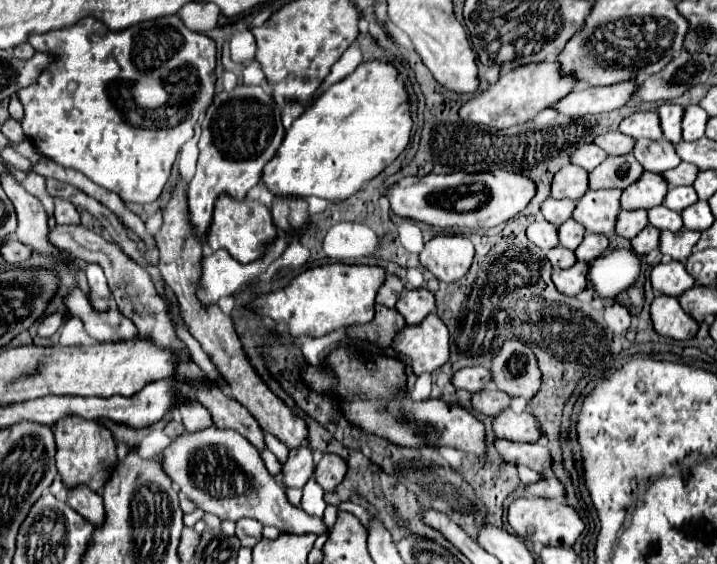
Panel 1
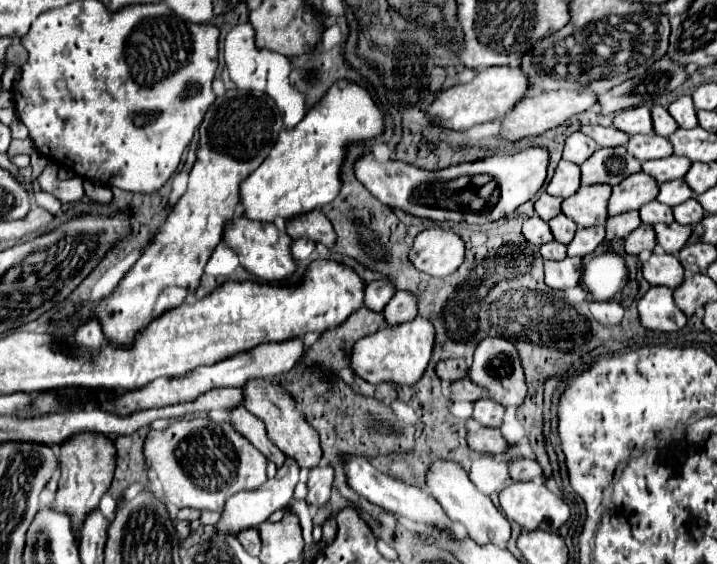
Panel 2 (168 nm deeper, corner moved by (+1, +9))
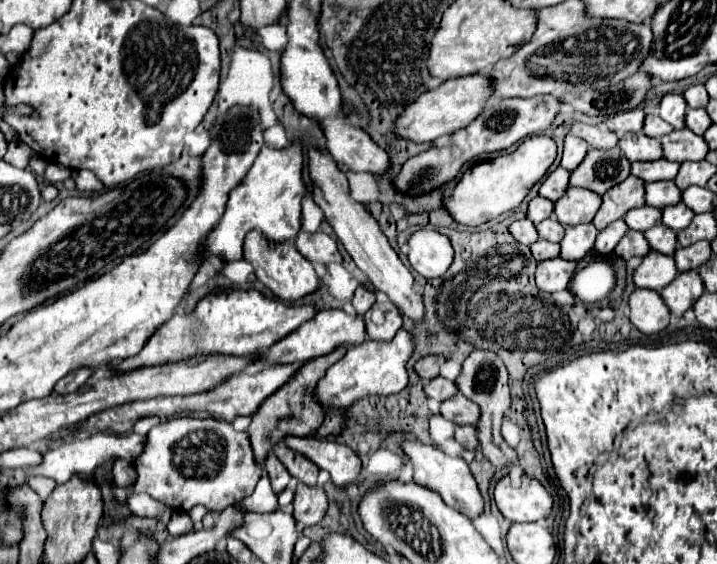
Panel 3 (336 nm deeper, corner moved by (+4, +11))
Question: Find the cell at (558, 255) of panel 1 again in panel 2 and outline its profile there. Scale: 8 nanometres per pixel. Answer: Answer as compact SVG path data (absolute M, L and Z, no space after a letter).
M547 242L547 244L543 244L541 246L541 256L545 258L545 260L563 260L567 254L565 254L565 250L567 250L567 246L565 244L561 244L561 242Z

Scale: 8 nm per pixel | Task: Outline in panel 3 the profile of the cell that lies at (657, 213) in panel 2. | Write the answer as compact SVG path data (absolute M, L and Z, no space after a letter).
M642 206L642 208L634 208L624 216L628 228L632 230L642 230L646 232L648 228L656 226L662 222L662 210L654 208L654 206Z

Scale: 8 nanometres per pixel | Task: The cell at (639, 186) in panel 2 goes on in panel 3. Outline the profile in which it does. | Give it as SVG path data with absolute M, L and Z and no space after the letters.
M628 176L622 184L616 184L602 196L602 206L592 220L598 230L604 230L610 222L622 218L628 210L644 206L644 182L636 176Z

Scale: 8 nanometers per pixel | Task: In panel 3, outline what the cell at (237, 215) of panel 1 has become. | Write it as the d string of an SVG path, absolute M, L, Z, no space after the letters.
M252 230L246 234L244 260L254 266L256 278L264 286L270 288L278 298L282 298L286 302L294 302L318 288L318 280L320 280L318 274L314 272L312 264L296 250L294 244L274 244L274 248L270 248L270 244L266 244L262 232L258 232L258 230Z

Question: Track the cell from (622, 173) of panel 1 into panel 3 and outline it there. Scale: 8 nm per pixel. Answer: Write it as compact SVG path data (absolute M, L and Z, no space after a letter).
M618 146L610 150L590 150L582 164L572 172L570 186L580 186L604 194L628 176L630 162L626 156L622 156L622 150Z

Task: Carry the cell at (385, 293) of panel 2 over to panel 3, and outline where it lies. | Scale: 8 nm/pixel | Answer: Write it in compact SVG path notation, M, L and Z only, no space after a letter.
M358 286L354 292L354 298L352 298L352 304L358 310L358 314L364 314L374 304L374 292L366 290L364 286Z

